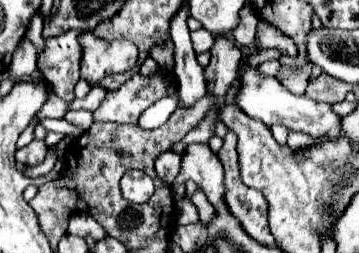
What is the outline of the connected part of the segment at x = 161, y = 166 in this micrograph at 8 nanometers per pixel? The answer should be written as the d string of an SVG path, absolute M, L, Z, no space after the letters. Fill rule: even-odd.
M167 150L163 152L157 160L155 160L155 172L157 176L167 184L171 186L179 174L179 166L181 166L181 154L173 152L173 150Z

